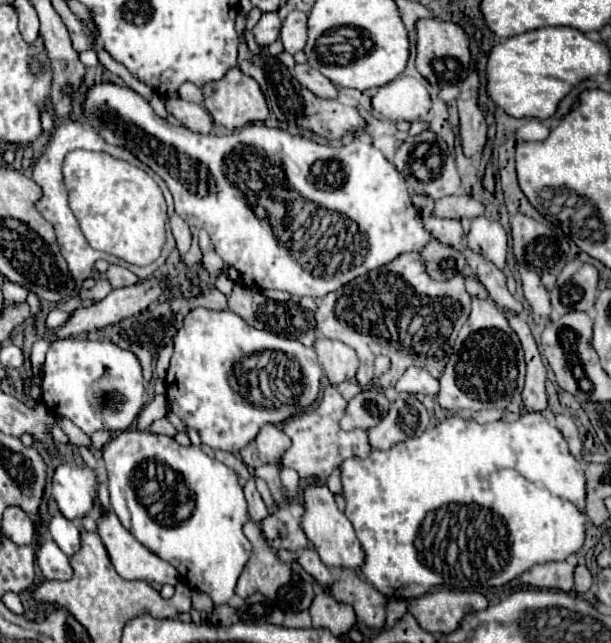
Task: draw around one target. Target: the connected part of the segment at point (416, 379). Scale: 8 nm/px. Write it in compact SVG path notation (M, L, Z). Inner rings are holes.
M410 367L404 377L396 383L396 391L414 393L414 395L436 395L438 381L426 373L422 367Z

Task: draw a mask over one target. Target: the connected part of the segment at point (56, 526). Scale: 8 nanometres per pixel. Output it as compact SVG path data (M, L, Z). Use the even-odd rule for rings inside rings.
M62 515L52 517L48 523L48 531L50 531L52 539L58 543L58 547L68 557L72 557L80 549L80 529L66 517L62 517Z

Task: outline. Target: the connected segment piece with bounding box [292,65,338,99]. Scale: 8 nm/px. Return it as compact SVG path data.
M296 65L292 69L292 73L300 81L300 85L308 87L314 95L318 95L318 97L330 97L330 99L338 97L338 89L334 87L334 83L328 77L324 77L318 69L314 69L310 65Z

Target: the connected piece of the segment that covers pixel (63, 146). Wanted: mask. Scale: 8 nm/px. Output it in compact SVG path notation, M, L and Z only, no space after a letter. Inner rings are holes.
M68 121L68 123L62 123L62 125L58 125L58 127L54 127L54 131L50 133L48 143L46 143L40 159L36 161L36 165L34 165L34 169L32 169L32 179L42 187L42 193L44 193L44 197L40 199L40 205L38 205L38 207L40 207L40 213L54 225L56 237L58 237L58 245L60 245L60 251L62 251L62 257L66 259L72 277L74 277L78 283L82 283L84 279L88 279L88 277L92 275L94 263L96 263L98 259L106 259L106 261L118 263L118 265L124 265L124 263L122 263L118 257L112 257L112 255L102 253L102 251L96 251L96 249L92 249L92 247L88 245L88 241L86 241L86 237L82 235L80 225L78 225L78 221L76 221L76 217L74 217L74 213L72 213L72 209L70 209L70 205L68 205L68 191L66 191L66 187L64 187L62 163L64 163L64 157L66 157L70 151L74 151L74 149L104 151L104 153L108 153L108 155L112 155L112 157L116 157L116 159L124 159L124 161L130 161L130 163L146 169L146 173L150 173L150 175L154 177L154 181L160 185L160 189L164 191L166 203L168 203L168 207L170 207L170 215L172 215L172 195L170 195L166 183L164 183L148 165L144 165L144 163L142 163L136 155L132 155L128 149L106 143L94 127L82 125L82 123L76 123L76 121Z

